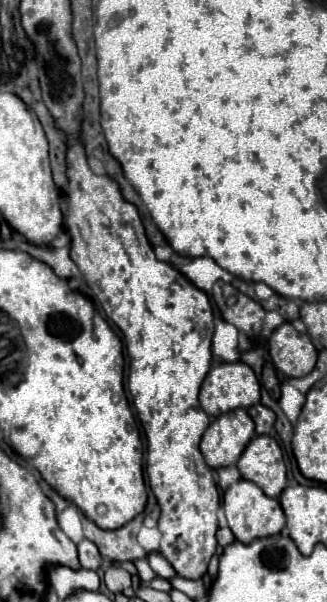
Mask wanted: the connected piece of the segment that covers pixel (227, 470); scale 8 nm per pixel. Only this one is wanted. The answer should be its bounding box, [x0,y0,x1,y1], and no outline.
[217,465,241,491]

